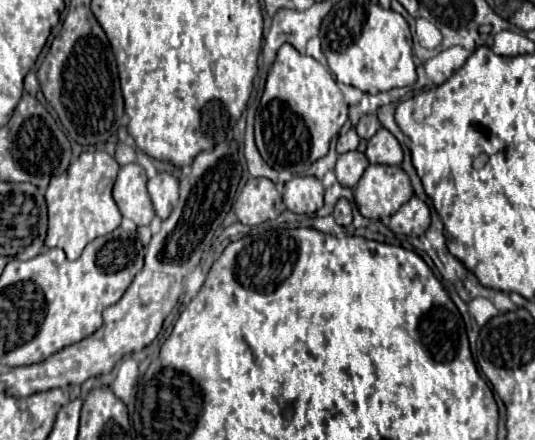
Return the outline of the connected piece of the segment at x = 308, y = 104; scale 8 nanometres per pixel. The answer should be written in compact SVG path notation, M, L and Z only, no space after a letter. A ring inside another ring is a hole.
M292 44L278 50L256 112L256 146L274 170L304 174L312 162L326 156L330 140L348 120L348 104L326 66L296 52Z

